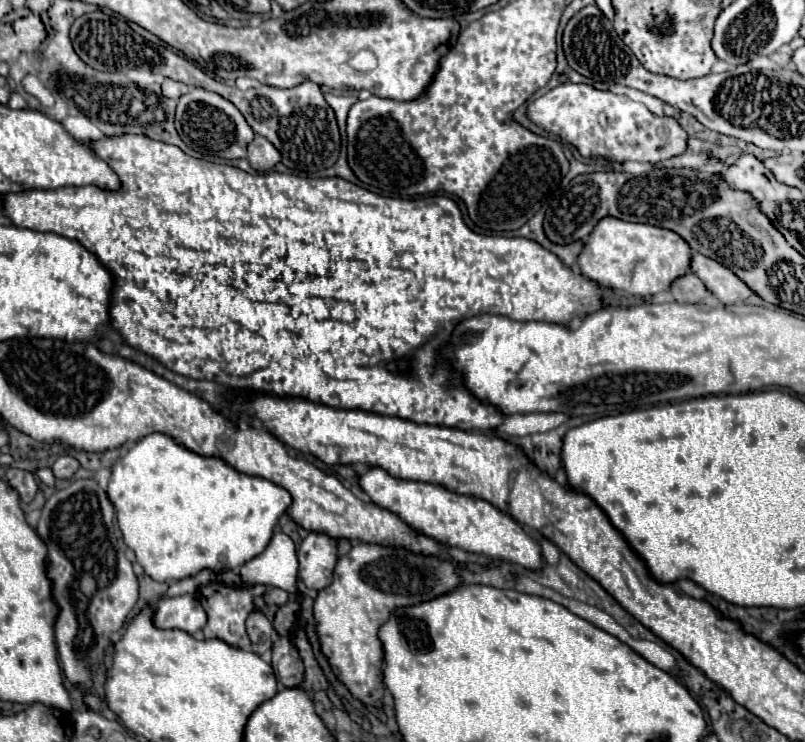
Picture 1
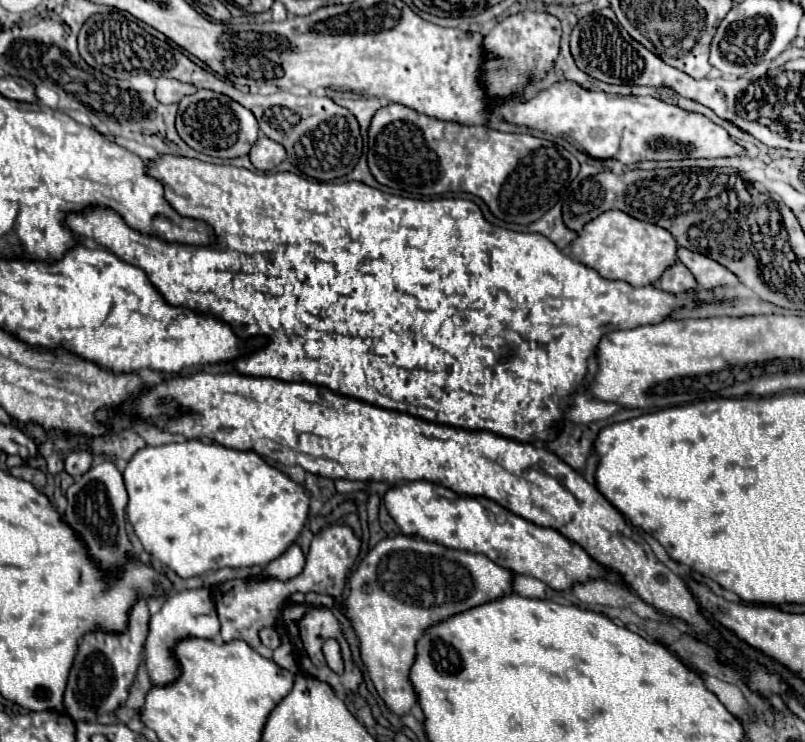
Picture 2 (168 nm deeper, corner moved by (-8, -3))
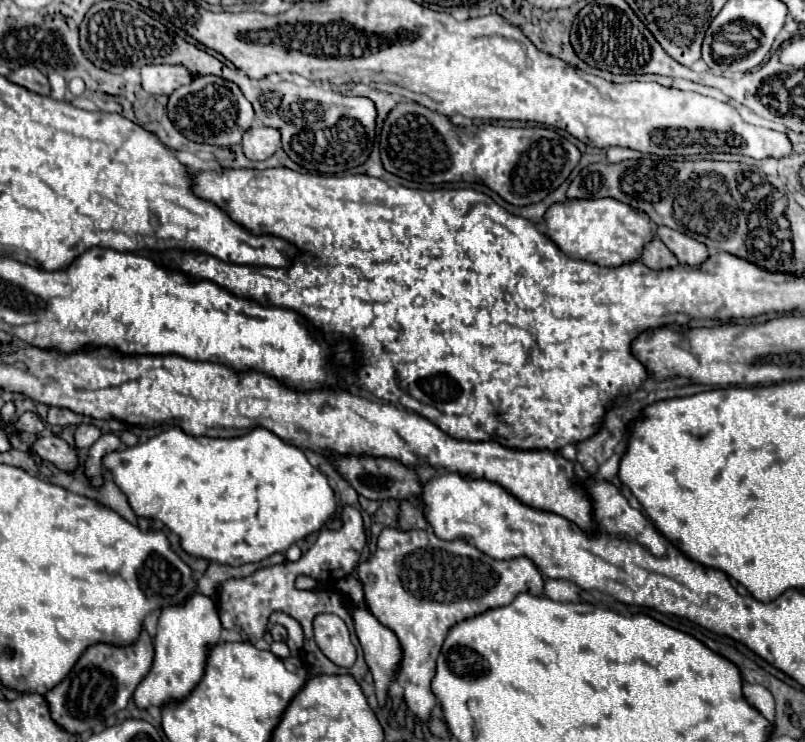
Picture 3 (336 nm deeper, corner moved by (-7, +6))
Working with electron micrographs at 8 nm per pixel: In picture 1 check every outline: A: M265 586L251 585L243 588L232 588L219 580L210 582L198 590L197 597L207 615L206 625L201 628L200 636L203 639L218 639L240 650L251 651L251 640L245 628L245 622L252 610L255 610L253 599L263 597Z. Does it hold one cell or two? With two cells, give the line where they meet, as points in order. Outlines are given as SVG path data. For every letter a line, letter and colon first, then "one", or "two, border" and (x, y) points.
A: one

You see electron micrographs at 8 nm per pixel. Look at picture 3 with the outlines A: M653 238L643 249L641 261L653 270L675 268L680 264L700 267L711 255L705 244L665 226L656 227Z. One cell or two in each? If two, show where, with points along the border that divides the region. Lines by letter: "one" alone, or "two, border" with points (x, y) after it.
A: two, border (656, 237), (668, 249), (679, 262)

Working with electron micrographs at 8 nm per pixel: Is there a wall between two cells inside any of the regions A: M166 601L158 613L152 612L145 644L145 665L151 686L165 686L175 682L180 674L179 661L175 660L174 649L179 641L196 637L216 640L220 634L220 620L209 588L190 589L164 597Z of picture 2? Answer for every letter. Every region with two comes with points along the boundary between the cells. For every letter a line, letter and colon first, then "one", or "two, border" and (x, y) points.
A: one

